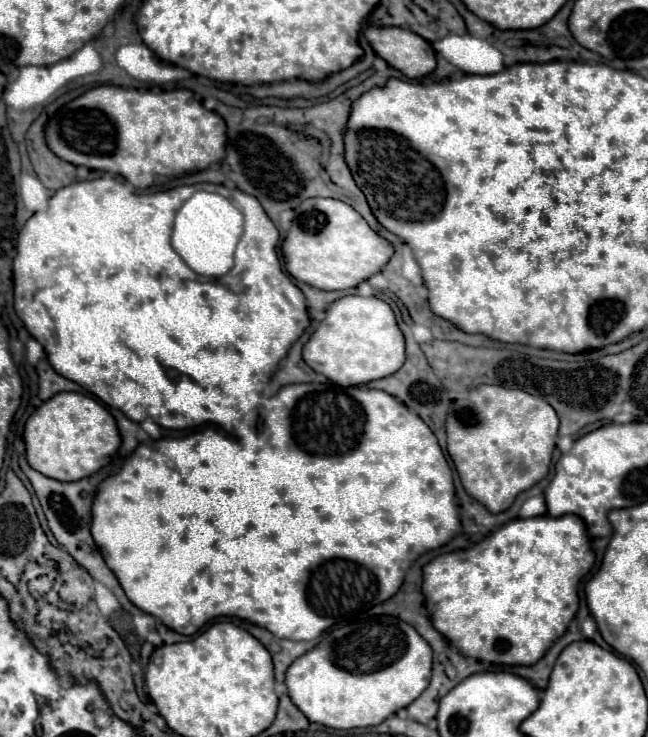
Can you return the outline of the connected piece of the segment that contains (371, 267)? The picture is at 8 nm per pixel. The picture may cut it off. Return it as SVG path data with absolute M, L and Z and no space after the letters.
M306 199L296 209L296 219L282 243L286 271L322 291L342 291L358 287L362 281L380 273L394 255L390 241L370 229L364 217L338 199Z

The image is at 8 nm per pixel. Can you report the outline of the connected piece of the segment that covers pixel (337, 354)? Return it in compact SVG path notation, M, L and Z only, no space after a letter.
M348 295L334 301L326 309L326 319L320 321L304 345L304 361L320 375L340 387L366 385L396 373L404 361L404 335L396 323L392 307L376 297Z

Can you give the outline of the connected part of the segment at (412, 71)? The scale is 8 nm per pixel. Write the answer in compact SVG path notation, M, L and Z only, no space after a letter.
M366 27L366 41L394 69L408 79L420 79L436 69L432 45L410 29L402 27Z

